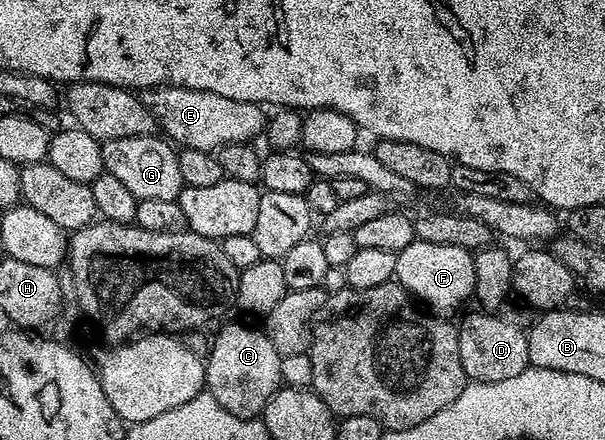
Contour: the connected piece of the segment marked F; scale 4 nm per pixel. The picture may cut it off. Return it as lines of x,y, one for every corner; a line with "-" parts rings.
414,239
408,246
404,246
404,250
398,252
394,280
409,290
410,295
423,305
439,313
450,314
446,312
460,307
466,299
474,296
474,257
460,246
439,246
436,242

